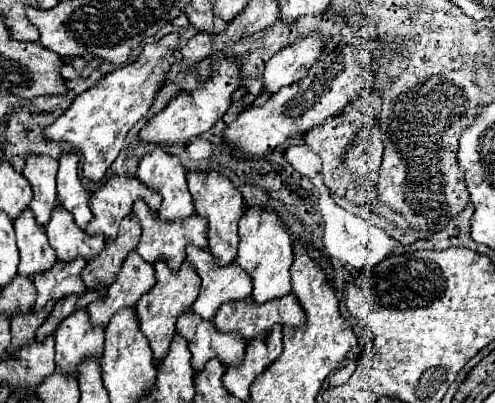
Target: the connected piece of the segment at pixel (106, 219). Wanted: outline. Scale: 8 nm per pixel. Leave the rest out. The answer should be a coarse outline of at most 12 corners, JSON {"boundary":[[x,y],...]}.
{"boundary":[[111,176],[89,198],[87,234],[117,236],[137,198],[155,212],[159,192]]}

